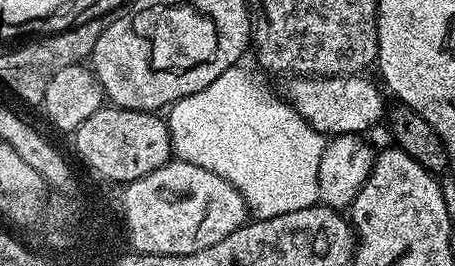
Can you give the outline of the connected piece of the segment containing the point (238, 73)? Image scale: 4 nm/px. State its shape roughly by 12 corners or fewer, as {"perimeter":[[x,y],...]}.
{"perimeter":[[242,65],[170,107],[255,218],[320,201],[328,139]]}

